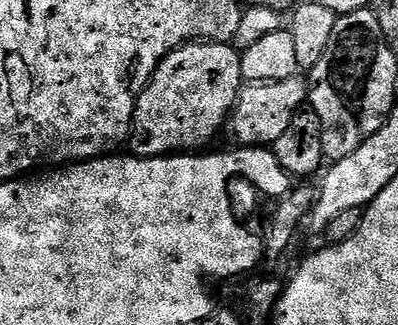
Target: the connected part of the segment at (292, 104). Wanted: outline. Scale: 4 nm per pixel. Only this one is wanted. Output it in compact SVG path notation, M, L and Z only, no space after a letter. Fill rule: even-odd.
M295 75L288 79L280 79L279 81L256 81L243 84L242 89L238 92L238 98L230 115L228 122L229 132L234 132L234 137L238 140L235 142L242 147L273 146L274 141L280 139L280 135L284 135L288 123L292 123L295 113L299 112L307 104L307 101L308 81L302 75Z

